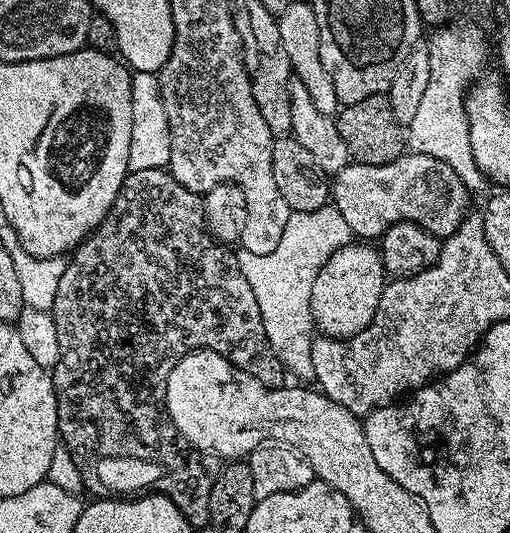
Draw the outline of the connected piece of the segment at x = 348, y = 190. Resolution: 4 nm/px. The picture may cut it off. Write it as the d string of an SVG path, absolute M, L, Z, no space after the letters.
M407 151L387 164L359 164L352 162L344 166L332 176L332 207L344 214L344 222L348 222L351 233L363 241L380 238L392 227L407 220L418 224L424 230L439 238L451 236L460 226L462 219L468 214L466 208L472 199L466 184L460 180L456 170L448 166L448 162L440 162L440 158L432 158L428 154Z

